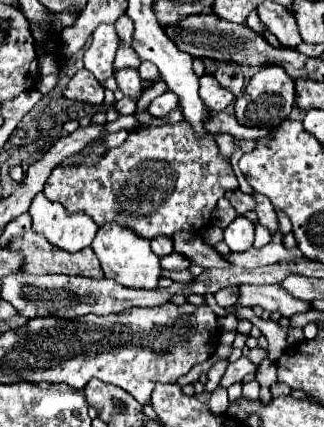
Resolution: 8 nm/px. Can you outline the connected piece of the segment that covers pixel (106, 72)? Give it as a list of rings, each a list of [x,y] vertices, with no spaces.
[[[98,25],[92,33],[92,45],[84,53],[84,67],[102,83],[112,77],[112,63],[118,47],[114,25]]]

